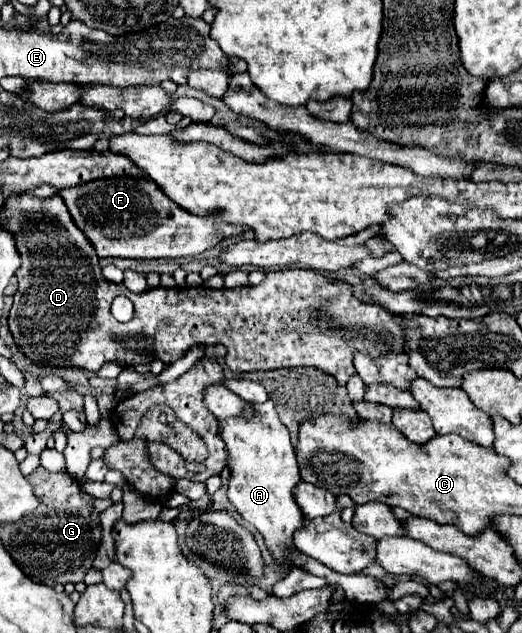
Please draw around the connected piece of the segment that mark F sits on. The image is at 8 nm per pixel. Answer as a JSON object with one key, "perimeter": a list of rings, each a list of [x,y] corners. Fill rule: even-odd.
{"perimeter":[[[107,177],[107,179],[95,179],[89,183],[81,183],[69,189],[61,189],[59,195],[63,197],[71,219],[77,223],[81,231],[85,231],[87,241],[95,247],[97,257],[129,257],[129,259],[159,259],[159,257],[193,257],[199,253],[205,253],[213,249],[217,243],[233,237],[241,237],[251,227],[245,223],[223,223],[215,219],[201,219],[197,215],[189,215],[189,211],[177,207],[169,197],[163,195],[163,191],[147,177]]]}

